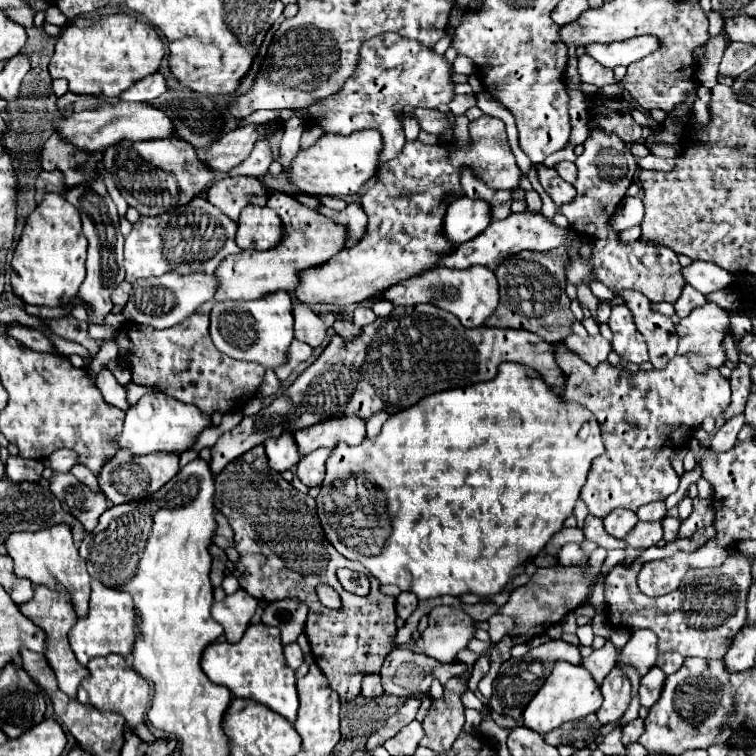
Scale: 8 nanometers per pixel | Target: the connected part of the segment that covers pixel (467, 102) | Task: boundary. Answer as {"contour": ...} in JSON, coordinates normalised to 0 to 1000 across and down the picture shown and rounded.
{"contour":[[[602,126],[599,134],[594,136],[594,144],[597,144],[599,152],[612,152],[626,139],[628,139],[628,128],[626,126]]]}

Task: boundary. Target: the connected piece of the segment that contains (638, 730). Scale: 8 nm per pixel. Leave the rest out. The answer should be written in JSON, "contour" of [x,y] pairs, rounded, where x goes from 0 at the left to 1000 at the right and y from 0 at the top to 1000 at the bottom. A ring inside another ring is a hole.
{"contour":[[[840,951],[840,954],[835,954],[835,956],[829,956],[827,962],[824,962],[824,985],[829,985],[829,983],[837,983],[837,980],[843,980],[848,972],[851,972],[851,951]]]}

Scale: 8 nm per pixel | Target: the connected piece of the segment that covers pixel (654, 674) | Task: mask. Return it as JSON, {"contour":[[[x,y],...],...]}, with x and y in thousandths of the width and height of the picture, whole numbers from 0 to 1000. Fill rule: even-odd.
{"contour":[[[864,882],[864,885],[848,898],[845,922],[848,922],[848,933],[851,933],[851,935],[864,935],[864,933],[869,930],[869,922],[874,922],[880,898],[882,898],[882,893],[874,890],[874,885],[869,885],[869,882]]]}

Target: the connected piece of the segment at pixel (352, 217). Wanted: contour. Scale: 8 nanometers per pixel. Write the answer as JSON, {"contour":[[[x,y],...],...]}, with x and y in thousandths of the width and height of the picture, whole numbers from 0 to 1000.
{"contour":[[[462,269],[462,313],[464,313],[462,321],[470,324],[470,319],[478,319],[483,303],[485,303],[485,284],[480,274],[475,269]]]}

